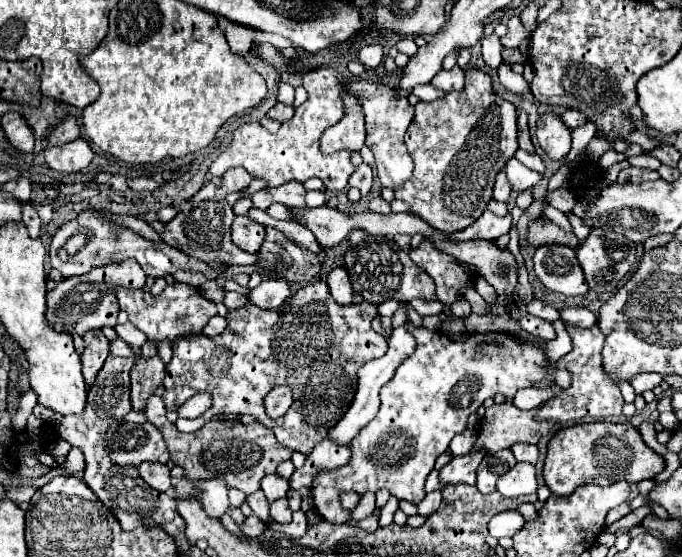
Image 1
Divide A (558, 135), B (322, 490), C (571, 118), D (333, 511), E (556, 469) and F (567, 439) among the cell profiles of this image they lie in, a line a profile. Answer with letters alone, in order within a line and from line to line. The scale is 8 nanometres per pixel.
A
B D
C
E F

